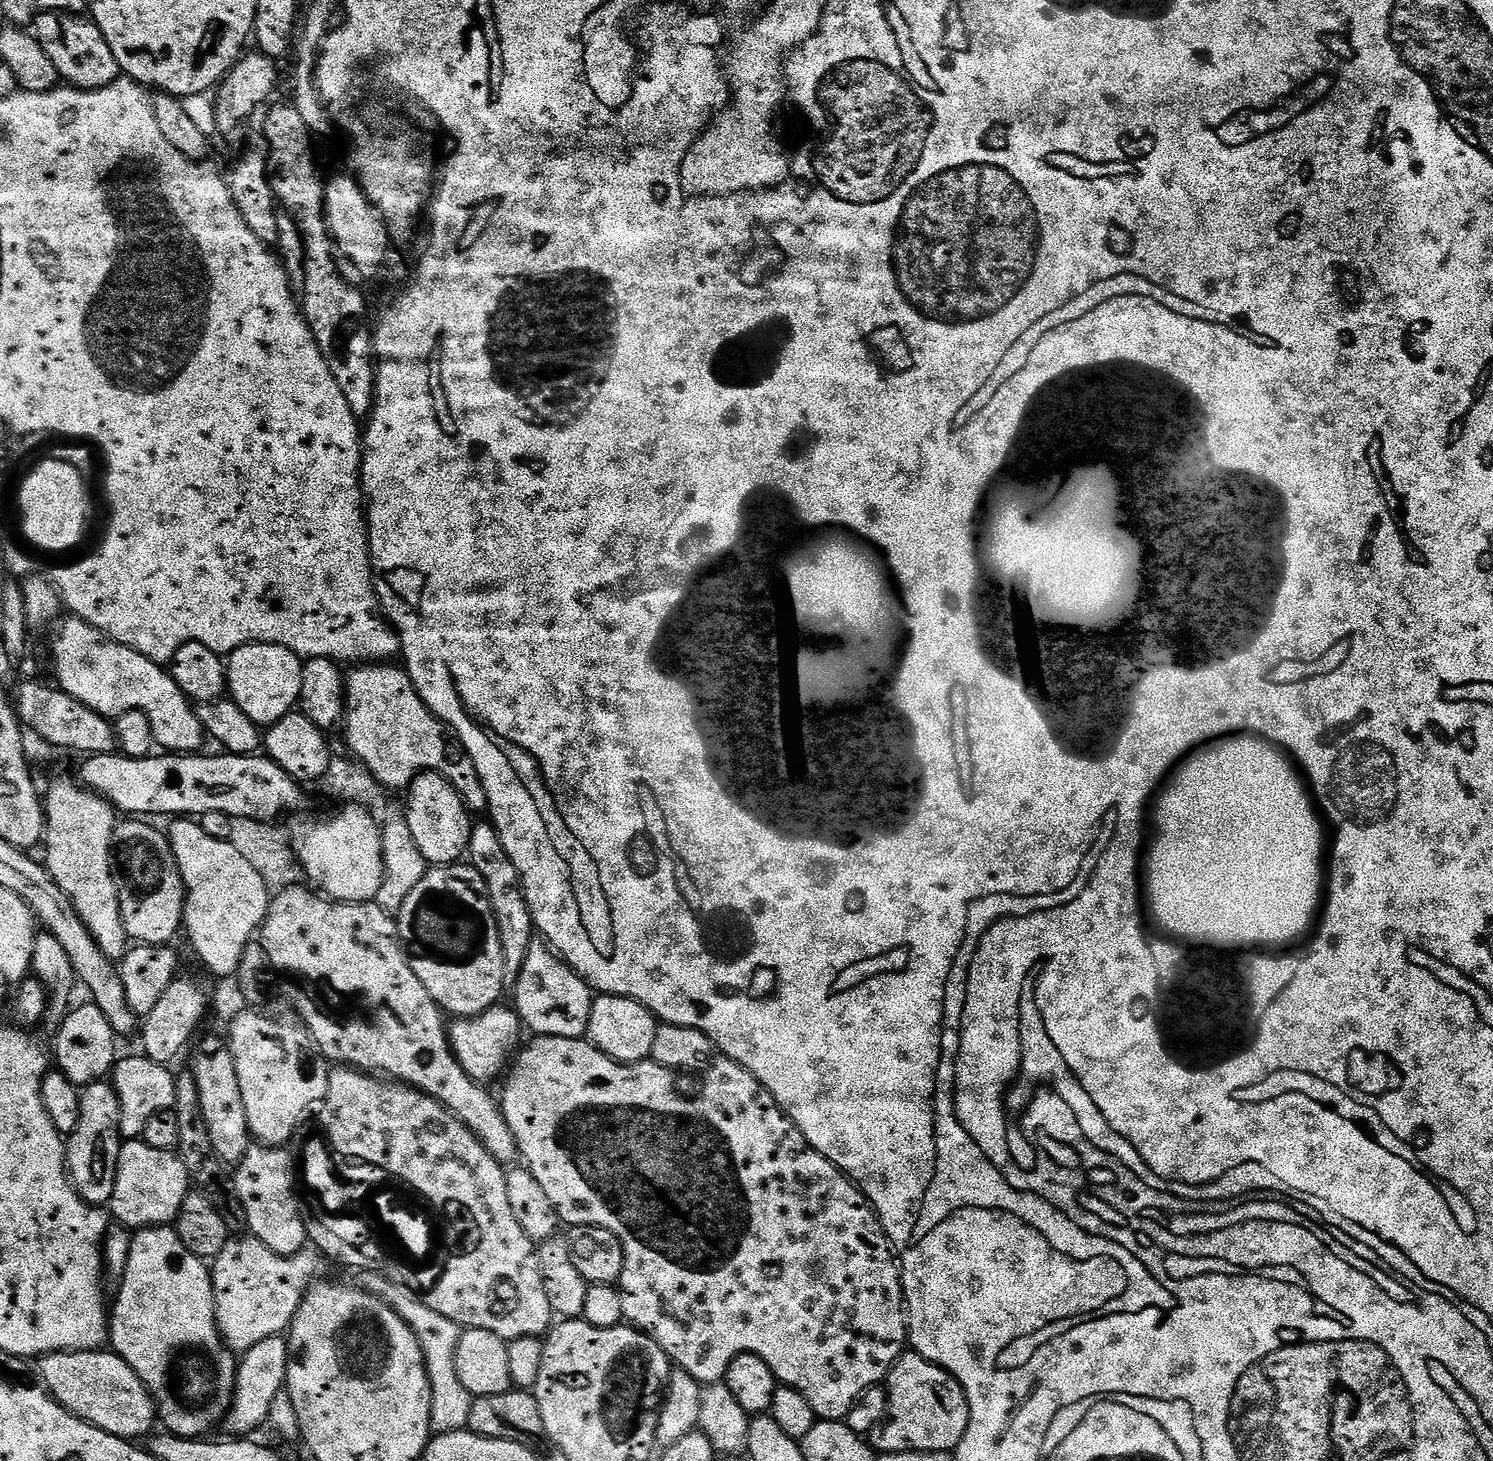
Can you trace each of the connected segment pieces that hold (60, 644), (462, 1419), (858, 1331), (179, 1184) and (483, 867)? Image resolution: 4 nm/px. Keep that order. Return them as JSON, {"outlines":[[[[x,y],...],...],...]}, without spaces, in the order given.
{"outlines":[[[[75,618],[66,620],[59,625],[60,633],[52,644],[52,664],[56,667],[55,683],[61,692],[70,694],[78,702],[90,706],[90,710],[109,718],[121,716],[130,710],[142,710],[142,714],[150,718],[150,726],[154,730],[157,745],[165,753],[196,754],[205,747],[206,733],[202,722],[196,717],[196,708],[190,703],[184,691],[176,685],[171,674],[150,658],[138,654],[138,650],[114,642],[84,620]]],[[[361,1271],[359,1273],[358,1284],[364,1291],[372,1296],[386,1301],[391,1308],[414,1330],[418,1342],[424,1351],[424,1365],[428,1371],[428,1381],[432,1391],[432,1405],[430,1406],[430,1422],[433,1433],[442,1432],[462,1432],[467,1429],[470,1422],[470,1408],[473,1396],[466,1386],[462,1386],[462,1381],[458,1379],[458,1342],[462,1331],[459,1324],[450,1322],[450,1318],[442,1318],[442,1314],[437,1314],[430,1310],[429,1305],[416,1303],[416,1299],[410,1291],[397,1288],[392,1278],[379,1272]]],[[[537,1036],[531,1042],[533,1044],[529,1048],[521,1047],[519,1049],[518,1055],[511,1065],[510,1073],[512,1072],[512,1077],[509,1078],[508,1085],[504,1088],[504,1097],[501,1095],[498,1100],[500,1110],[504,1113],[504,1121],[510,1126],[510,1130],[518,1142],[523,1163],[528,1171],[534,1174],[534,1178],[538,1178],[538,1186],[542,1186],[542,1190],[546,1190],[550,1202],[554,1202],[554,1210],[560,1215],[561,1221],[565,1225],[568,1224],[568,1226],[590,1226],[593,1222],[602,1222],[603,1227],[609,1228],[622,1242],[624,1269],[620,1275],[618,1287],[620,1289],[620,1297],[622,1298],[624,1319],[631,1327],[637,1328],[640,1332],[645,1332],[651,1340],[658,1342],[658,1346],[662,1346],[662,1350],[668,1355],[673,1365],[679,1371],[690,1374],[690,1378],[694,1378],[702,1386],[721,1383],[727,1377],[730,1364],[736,1358],[742,1354],[754,1354],[758,1358],[762,1358],[762,1362],[766,1362],[766,1366],[770,1366],[770,1370],[776,1375],[777,1381],[783,1387],[793,1388],[801,1392],[806,1398],[806,1402],[810,1402],[810,1406],[820,1420],[843,1421],[850,1414],[852,1407],[871,1388],[883,1385],[887,1381],[888,1371],[895,1366],[898,1358],[903,1356],[909,1347],[908,1310],[904,1302],[904,1278],[900,1270],[898,1253],[893,1248],[888,1235],[885,1234],[884,1227],[880,1225],[880,1217],[876,1215],[875,1208],[869,1204],[864,1193],[839,1168],[834,1167],[821,1152],[814,1150],[814,1146],[810,1146],[810,1142],[806,1142],[802,1130],[798,1130],[796,1123],[780,1109],[780,1103],[769,1094],[766,1086],[762,1086],[762,1082],[758,1082],[758,1078],[754,1078],[754,1074],[750,1074],[750,1070],[746,1070],[733,1060],[727,1058],[717,1059],[712,1067],[703,1073],[702,1080],[704,1080],[704,1085],[700,1088],[700,1096],[696,1096],[691,1100],[690,1097],[683,1096],[680,1093],[680,1088],[676,1085],[676,1080],[678,1080],[677,1073],[662,1067],[662,1065],[657,1064],[651,1058],[641,1060],[639,1064],[620,1064],[614,1058],[610,1058],[607,1054],[601,1052],[595,1044],[584,1038],[575,1040],[574,1038]]],[[[143,1138],[121,1143],[110,1205],[113,1221],[124,1224],[129,1230],[175,1225],[189,1191],[188,1171],[175,1151],[154,1150]]],[[[477,823],[473,827],[466,856],[472,867],[478,870],[478,874],[482,874],[488,887],[490,906],[494,906],[494,914],[502,938],[505,969],[512,974],[519,973],[534,939],[534,925],[524,897],[524,887],[520,885],[520,875],[514,862],[510,862],[510,854],[506,854],[502,846],[502,838],[496,833],[495,824]]]]}

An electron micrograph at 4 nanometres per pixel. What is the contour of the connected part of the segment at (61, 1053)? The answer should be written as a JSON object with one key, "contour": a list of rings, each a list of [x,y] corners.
{"contour":[[[91,1002],[85,1004],[77,1003],[75,1007],[69,1011],[63,1020],[59,1021],[56,1032],[56,1052],[54,1048],[54,1060],[58,1063],[59,1071],[66,1074],[66,1078],[70,1078],[70,1082],[74,1082],[77,1086],[86,1084],[95,1084],[103,1081],[104,1076],[113,1071],[118,1059],[116,1053],[116,1043],[118,1037],[114,1029],[110,1026],[110,1022],[106,1022],[106,1014],[102,1014],[102,1010],[98,1010],[98,1006]]]}

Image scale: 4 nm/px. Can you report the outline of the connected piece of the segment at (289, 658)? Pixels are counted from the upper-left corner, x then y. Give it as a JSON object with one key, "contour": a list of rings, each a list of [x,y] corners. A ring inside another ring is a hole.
{"contour":[[[247,644],[227,653],[227,695],[240,707],[242,714],[261,726],[271,726],[287,712],[297,707],[302,690],[301,657],[295,656],[286,646],[273,644]]]}

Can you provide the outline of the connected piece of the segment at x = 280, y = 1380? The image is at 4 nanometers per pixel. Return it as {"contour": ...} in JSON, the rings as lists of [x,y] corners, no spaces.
{"contour":[[[283,1335],[271,1336],[258,1342],[249,1352],[243,1353],[236,1369],[236,1396],[232,1399],[232,1408],[226,1417],[226,1428],[236,1438],[244,1438],[256,1434],[260,1427],[268,1424],[270,1406],[274,1398],[285,1391],[288,1382],[288,1362],[290,1353],[288,1342]]]}

